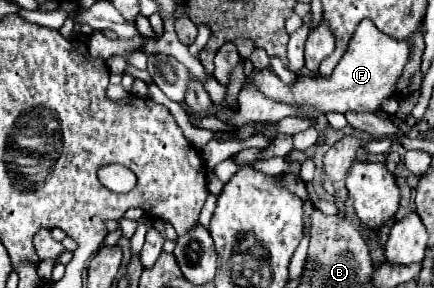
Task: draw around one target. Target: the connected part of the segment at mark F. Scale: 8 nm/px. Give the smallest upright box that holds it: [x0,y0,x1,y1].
[242,18,410,114]

